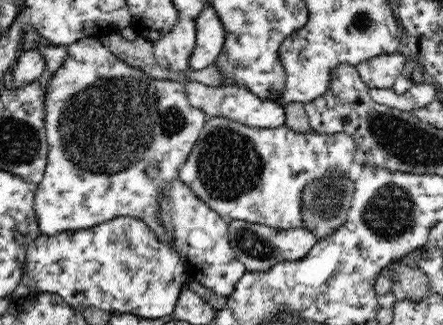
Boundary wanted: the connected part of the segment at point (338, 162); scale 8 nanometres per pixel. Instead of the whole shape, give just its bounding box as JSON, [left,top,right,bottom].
[178,117,357,230]

